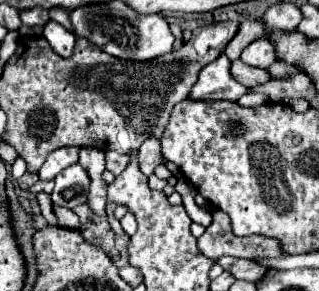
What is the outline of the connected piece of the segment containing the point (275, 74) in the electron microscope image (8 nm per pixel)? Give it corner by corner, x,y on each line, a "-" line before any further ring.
277,59
269,69
267,69
267,73
271,75
271,79
287,79
287,77
291,77
291,75
295,75
295,73
303,73
303,71
299,71
295,65
291,67
285,67
285,63
283,63
283,59

